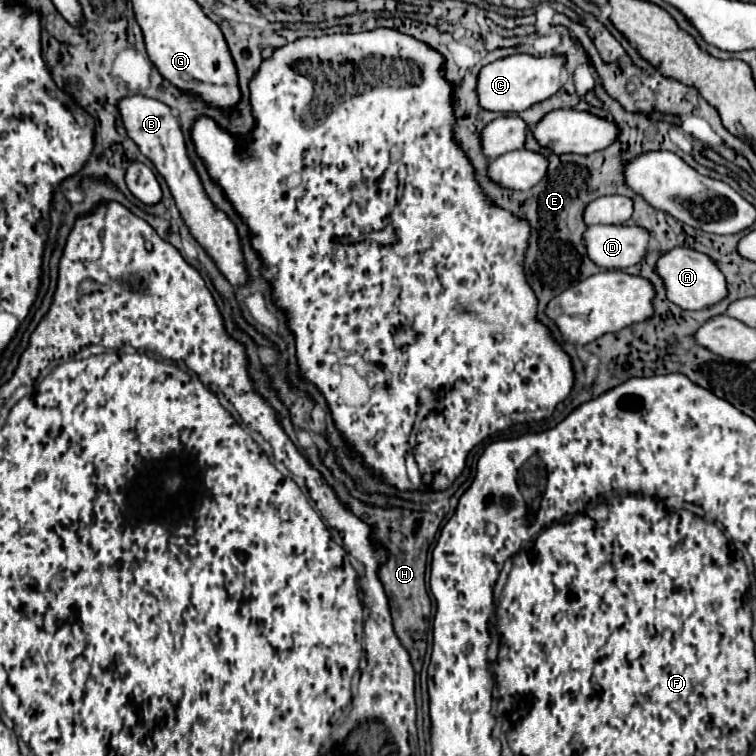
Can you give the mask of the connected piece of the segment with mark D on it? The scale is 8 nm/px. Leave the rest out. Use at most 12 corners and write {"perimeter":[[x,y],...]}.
{"perimeter":[[589,226],[583,244],[593,264],[623,270],[649,242],[639,226]]}

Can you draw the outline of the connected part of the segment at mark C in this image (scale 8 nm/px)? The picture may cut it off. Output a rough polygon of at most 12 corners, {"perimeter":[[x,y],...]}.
{"perimeter":[[515,54],[481,68],[479,106],[523,112],[559,90],[563,56]]}

